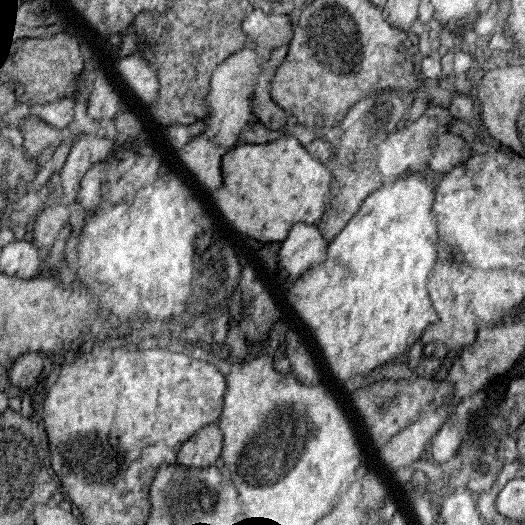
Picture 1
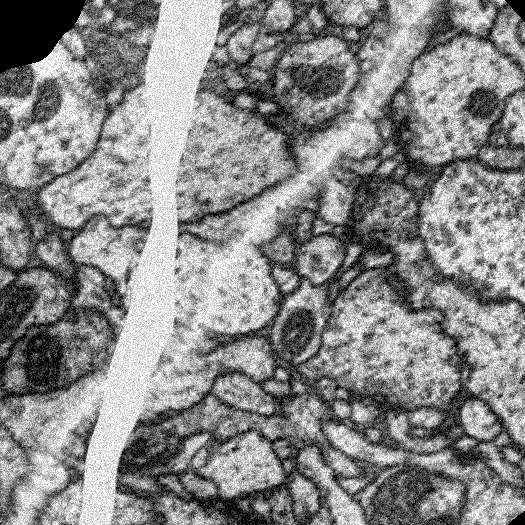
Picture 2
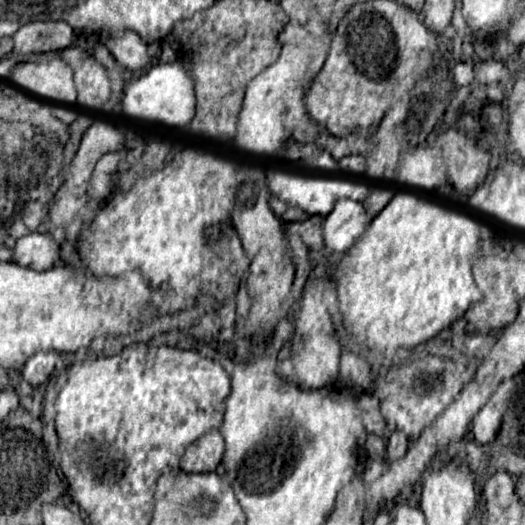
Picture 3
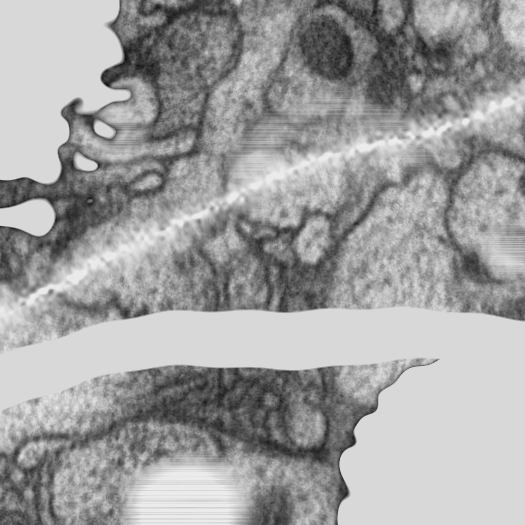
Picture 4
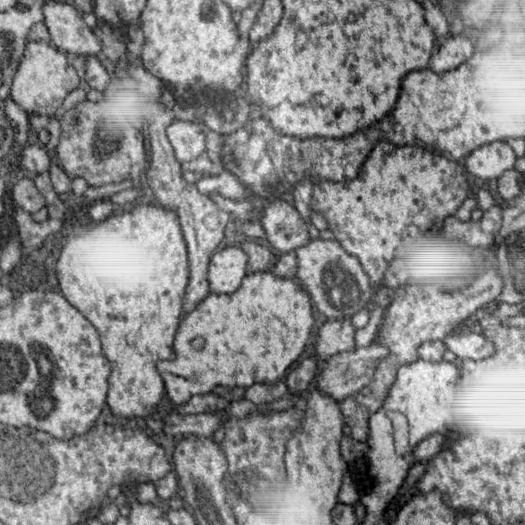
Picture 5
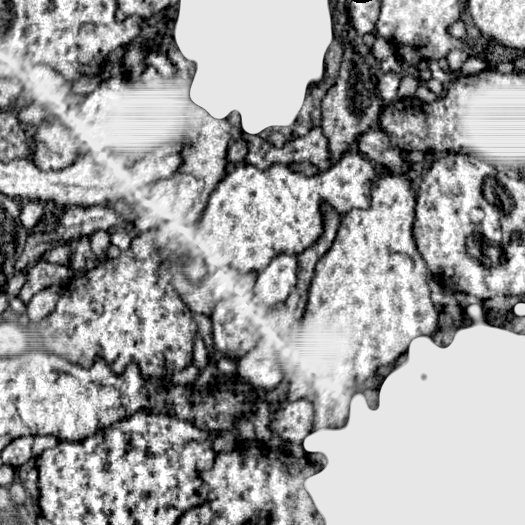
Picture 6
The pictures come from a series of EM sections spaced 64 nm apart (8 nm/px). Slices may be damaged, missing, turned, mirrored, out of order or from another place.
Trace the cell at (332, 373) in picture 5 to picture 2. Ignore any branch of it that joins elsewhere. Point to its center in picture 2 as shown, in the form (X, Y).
(238, 390)

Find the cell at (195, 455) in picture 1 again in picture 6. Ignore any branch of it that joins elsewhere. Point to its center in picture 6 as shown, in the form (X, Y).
(192, 524)

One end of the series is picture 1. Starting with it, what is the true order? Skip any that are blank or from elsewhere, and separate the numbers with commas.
1, 3, 4, 6, 2, 5

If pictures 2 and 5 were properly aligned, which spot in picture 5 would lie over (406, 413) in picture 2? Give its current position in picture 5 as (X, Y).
(457, 220)

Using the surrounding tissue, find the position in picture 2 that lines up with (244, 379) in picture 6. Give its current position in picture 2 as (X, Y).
(357, 213)

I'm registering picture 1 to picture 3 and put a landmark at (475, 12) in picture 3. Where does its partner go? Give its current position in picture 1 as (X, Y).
(441, 5)

